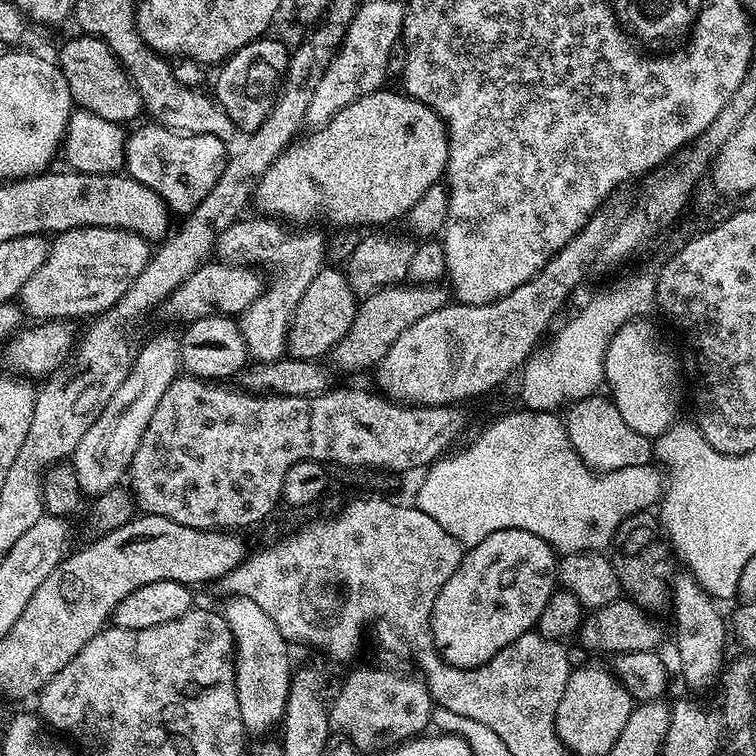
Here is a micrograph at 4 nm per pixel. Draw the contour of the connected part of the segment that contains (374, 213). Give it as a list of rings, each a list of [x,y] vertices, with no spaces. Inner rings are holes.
[[[388,91],[371,92],[350,102],[350,106],[338,110],[330,122],[309,131],[309,136],[305,135],[299,142],[289,144],[256,184],[254,204],[264,211],[261,213],[296,226],[312,226],[315,220],[325,220],[340,228],[352,228],[355,224],[388,226],[384,224],[399,216],[400,219],[407,217],[418,198],[422,198],[430,186],[441,183],[445,175],[448,131],[444,120],[433,108],[403,91]]]

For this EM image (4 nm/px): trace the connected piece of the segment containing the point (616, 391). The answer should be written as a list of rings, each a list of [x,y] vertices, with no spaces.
[[[634,319],[622,326],[609,342],[609,348],[605,352],[604,358],[604,381],[607,391],[610,391],[610,399],[616,404],[617,410],[622,414],[622,419],[626,425],[642,436],[655,438],[667,432],[673,424],[677,423],[676,407],[680,404],[680,380],[682,384],[682,368],[676,360],[667,352],[660,348],[660,340],[656,337],[656,332],[647,324],[648,320]]]

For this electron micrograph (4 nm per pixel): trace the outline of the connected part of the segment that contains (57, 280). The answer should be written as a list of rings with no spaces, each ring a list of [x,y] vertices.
[[[117,228],[66,230],[51,241],[48,257],[22,286],[19,307],[36,322],[72,322],[75,316],[95,318],[114,307],[118,298],[126,294],[134,278],[148,265],[149,255],[149,241],[133,232]]]

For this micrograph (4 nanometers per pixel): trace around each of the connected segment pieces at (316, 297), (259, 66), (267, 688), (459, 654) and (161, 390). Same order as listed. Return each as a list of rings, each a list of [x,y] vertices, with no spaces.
[[[331,266],[321,268],[318,278],[314,278],[314,282],[310,282],[306,289],[306,294],[302,294],[302,302],[288,328],[287,355],[293,360],[319,361],[327,357],[332,347],[350,330],[357,303],[358,298],[350,290],[348,277],[341,269],[339,272]]]
[[[261,38],[242,46],[223,64],[219,65],[216,76],[216,103],[230,114],[230,122],[241,133],[247,134],[258,130],[262,122],[270,114],[270,110],[276,101],[276,95],[280,93],[280,83],[284,80],[284,71],[288,69],[289,45],[284,45],[280,40],[268,40]]]
[[[234,596],[229,597],[226,600],[226,604],[224,608],[222,607],[222,615],[224,620],[228,624],[228,629],[231,630],[232,634],[232,641],[233,641],[233,664],[235,666],[235,686],[236,686],[236,693],[238,694],[238,704],[239,704],[239,714],[242,715],[243,726],[245,731],[249,735],[256,735],[256,738],[263,737],[267,735],[275,725],[276,727],[283,721],[283,716],[285,712],[285,704],[286,698],[289,696],[289,686],[292,684],[292,677],[294,675],[294,664],[290,662],[290,649],[289,641],[285,639],[282,633],[278,630],[277,626],[274,624],[273,621],[253,601],[248,598],[242,598],[241,596]]]
[[[495,532],[486,538],[482,538],[482,542],[471,545],[471,547],[465,551],[458,570],[454,570],[454,574],[450,574],[446,586],[442,586],[442,590],[438,590],[438,598],[434,598],[434,606],[432,607],[432,645],[437,648],[440,657],[442,657],[447,664],[455,668],[477,668],[486,662],[490,662],[490,658],[494,658],[494,654],[498,654],[498,650],[510,646],[510,642],[522,638],[522,634],[526,634],[535,629],[542,610],[546,610],[546,602],[550,602],[554,591],[554,581],[557,579],[557,576],[557,553],[542,538],[538,538],[529,532]]]
[[[162,332],[141,345],[131,374],[118,386],[117,393],[110,398],[94,424],[86,430],[70,457],[83,495],[95,498],[117,487],[123,481],[123,476],[125,479],[159,399],[166,394],[168,387],[181,372],[180,336],[177,333]]]

